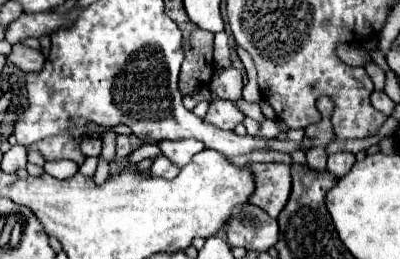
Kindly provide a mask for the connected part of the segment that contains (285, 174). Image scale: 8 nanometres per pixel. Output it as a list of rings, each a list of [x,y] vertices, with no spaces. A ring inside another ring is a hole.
[[[250,163],[256,191],[250,203],[264,209],[270,217],[278,217],[290,195],[290,165],[286,163]]]

